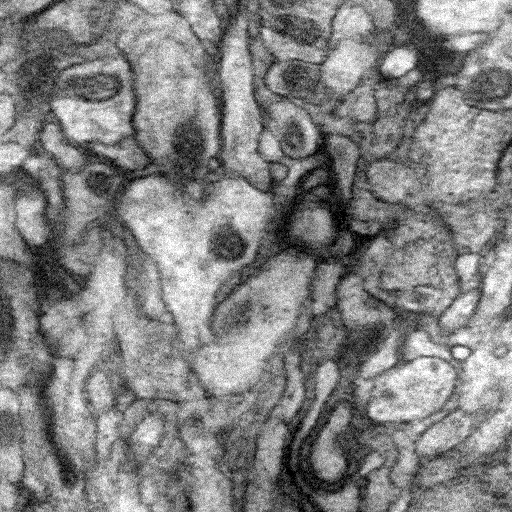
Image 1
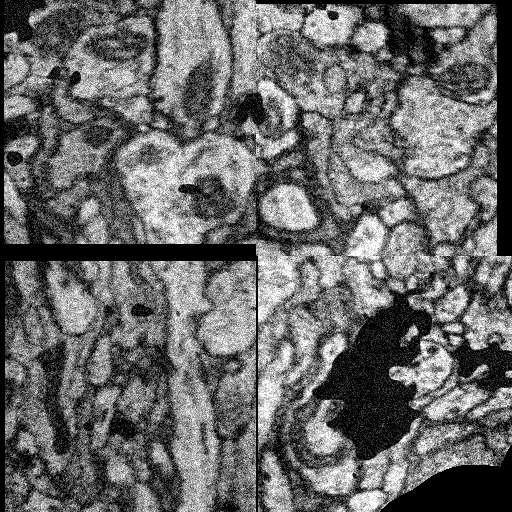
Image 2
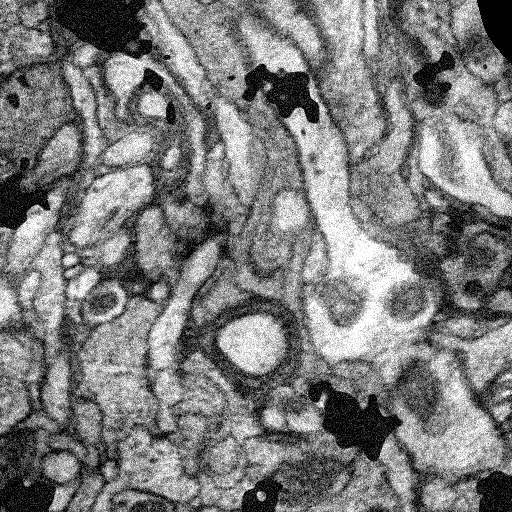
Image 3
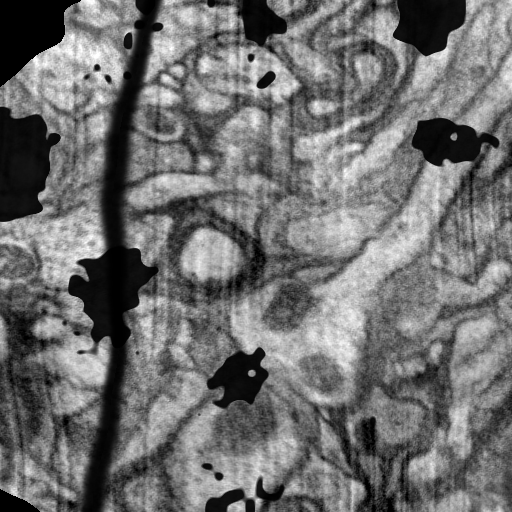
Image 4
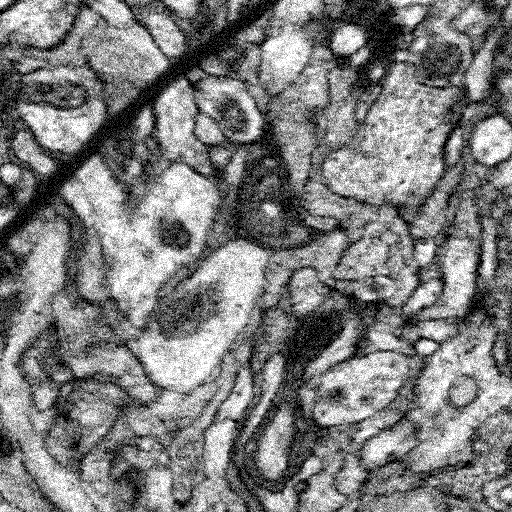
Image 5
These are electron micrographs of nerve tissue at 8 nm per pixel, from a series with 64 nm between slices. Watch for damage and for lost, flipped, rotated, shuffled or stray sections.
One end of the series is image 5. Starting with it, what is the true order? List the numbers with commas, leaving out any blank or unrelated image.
5, 1, 2, 4, 3

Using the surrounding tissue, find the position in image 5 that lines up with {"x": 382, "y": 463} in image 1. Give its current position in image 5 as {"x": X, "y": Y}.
{"x": 324, "y": 469}

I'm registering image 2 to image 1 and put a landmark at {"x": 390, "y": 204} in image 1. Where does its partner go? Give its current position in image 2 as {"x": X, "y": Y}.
{"x": 368, "y": 189}

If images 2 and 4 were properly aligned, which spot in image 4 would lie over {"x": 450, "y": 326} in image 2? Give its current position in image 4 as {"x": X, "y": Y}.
{"x": 169, "y": 85}

